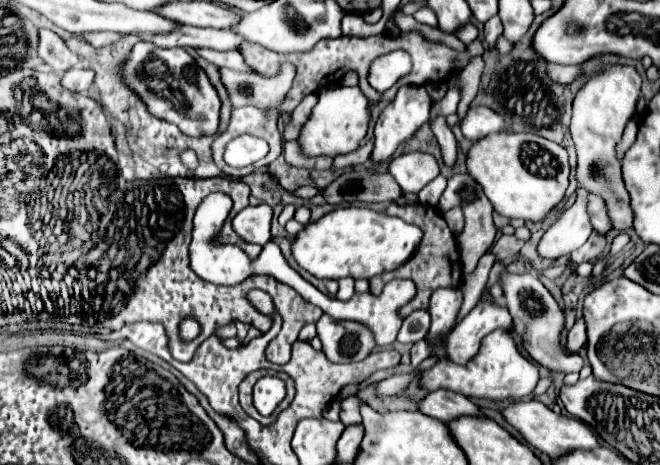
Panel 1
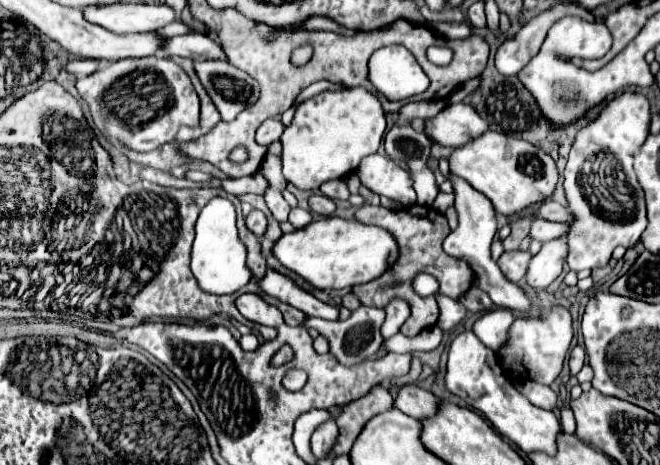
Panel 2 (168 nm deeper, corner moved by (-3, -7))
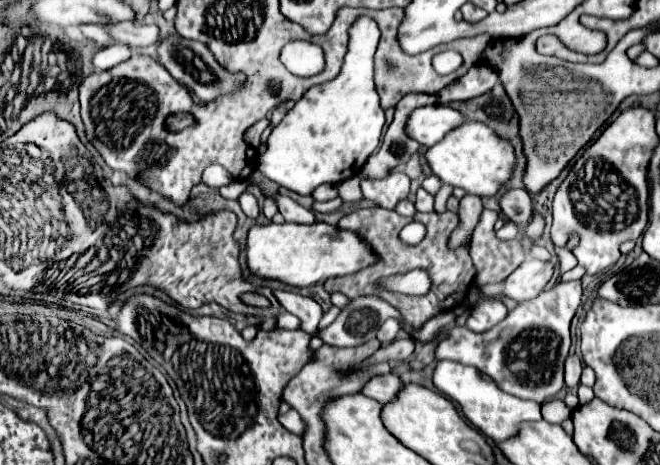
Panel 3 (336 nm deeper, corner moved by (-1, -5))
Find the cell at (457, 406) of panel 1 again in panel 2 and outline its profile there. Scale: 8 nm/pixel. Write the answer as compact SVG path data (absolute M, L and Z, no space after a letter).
M407 383L407 385L401 385L397 389L397 397L393 401L393 407L397 407L399 411L403 411L405 415L413 417L413 419L425 419L425 417L431 417L435 413L439 405L439 399L417 387L415 383Z

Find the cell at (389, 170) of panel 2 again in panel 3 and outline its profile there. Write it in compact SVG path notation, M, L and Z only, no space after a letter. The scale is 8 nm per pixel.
M389 171L381 179L369 179L365 175L363 177L359 175L359 179L361 179L363 197L369 201L375 201L383 209L393 209L397 201L409 195L411 179L401 171Z

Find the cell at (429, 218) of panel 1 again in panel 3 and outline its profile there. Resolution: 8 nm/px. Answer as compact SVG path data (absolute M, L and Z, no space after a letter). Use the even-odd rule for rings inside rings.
M369 207L369 209L357 209L345 217L341 217L339 227L341 229L353 229L357 231L361 237L365 237L365 241L369 241L373 245L373 251L381 255L381 263L373 265L373 269L363 269L361 273L355 273L353 277L335 277L333 281L325 283L325 289L329 293L345 293L349 299L355 299L357 295L375 295L375 281L381 277L389 277L389 275L397 275L397 273L405 273L417 267L425 267L433 287L425 297L411 297L411 295L391 295L387 291L379 291L379 297L385 297L387 303L391 303L403 317L403 323L419 329L423 327L423 323L427 323L431 317L435 317L441 311L449 311L455 305L461 305L467 297L467 289L475 279L475 269L469 257L467 249L457 249L451 251L447 249L447 239L449 233L457 227L459 215L457 213L417 213L415 217L401 217L395 211L387 211L381 207ZM409 221L419 221L427 227L427 235L419 245L407 245L401 241L399 231L409 223Z

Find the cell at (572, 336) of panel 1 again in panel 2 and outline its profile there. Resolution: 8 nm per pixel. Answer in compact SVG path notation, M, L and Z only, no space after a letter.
M577 345L577 347L571 351L571 355L569 355L569 371L571 371L573 377L581 371L583 363L585 363L585 349Z

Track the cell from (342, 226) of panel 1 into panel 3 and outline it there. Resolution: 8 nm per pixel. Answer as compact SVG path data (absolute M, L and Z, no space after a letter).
M315 221L311 225L255 225L247 239L249 269L265 279L279 279L293 287L313 287L331 277L345 277L363 271L379 261L373 247L357 235L357 231L339 229L335 225Z

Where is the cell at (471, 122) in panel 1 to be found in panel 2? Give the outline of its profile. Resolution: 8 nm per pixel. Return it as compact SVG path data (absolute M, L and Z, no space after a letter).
M467 103L447 105L435 119L425 119L425 133L443 147L461 147L487 131L487 121Z

